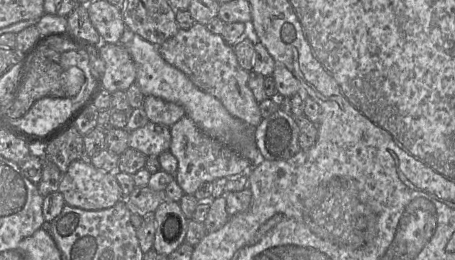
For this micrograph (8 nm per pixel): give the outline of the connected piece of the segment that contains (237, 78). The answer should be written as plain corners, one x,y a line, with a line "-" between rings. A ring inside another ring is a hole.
196,22
187,30
179,29
176,35
160,44
158,50
167,63
182,71
197,88
221,101
231,115
254,128
261,123
263,117
259,103
248,86
251,71
246,71
239,65
233,47
224,41
221,34
213,34
207,30
205,25

